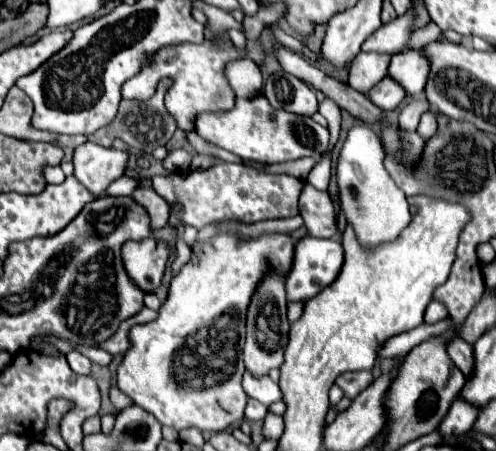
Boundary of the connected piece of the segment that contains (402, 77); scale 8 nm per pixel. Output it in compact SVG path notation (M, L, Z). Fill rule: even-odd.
M414 49L392 55L388 65L388 77L392 77L408 95L422 95L428 77L428 59Z

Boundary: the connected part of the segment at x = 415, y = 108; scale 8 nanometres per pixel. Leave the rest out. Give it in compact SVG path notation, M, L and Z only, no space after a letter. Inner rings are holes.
M416 97L410 105L406 105L400 113L400 129L404 131L416 131L420 115L428 111L428 101L424 97Z

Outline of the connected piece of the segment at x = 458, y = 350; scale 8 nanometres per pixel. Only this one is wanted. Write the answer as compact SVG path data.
M452 337L448 343L446 343L446 353L448 357L460 367L460 371L468 377L472 373L472 367L474 367L474 353L472 353L472 345L460 341L458 337Z

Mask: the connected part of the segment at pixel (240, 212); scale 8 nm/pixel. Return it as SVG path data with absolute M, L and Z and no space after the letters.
M220 163L216 167L208 167L204 171L190 173L172 173L172 175L156 175L152 177L152 185L156 193L170 205L174 201L184 203L184 219L172 209L170 225L178 227L180 221L184 225L192 225L202 229L208 223L238 219L246 223L256 223L264 219L280 219L298 215L298 195L302 189L302 181L290 175L266 175L256 169L250 169L240 163Z

